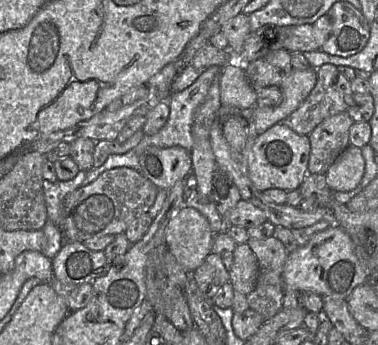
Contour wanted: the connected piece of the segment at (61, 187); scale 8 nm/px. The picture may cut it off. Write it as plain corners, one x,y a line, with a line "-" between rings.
80,171
77,176
69,181
49,182
43,180
43,194
47,209
47,220
62,230
62,209
66,196
83,185
86,172

